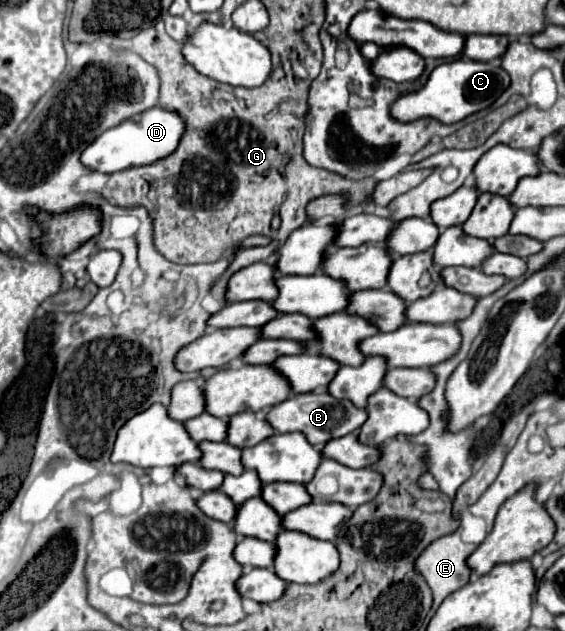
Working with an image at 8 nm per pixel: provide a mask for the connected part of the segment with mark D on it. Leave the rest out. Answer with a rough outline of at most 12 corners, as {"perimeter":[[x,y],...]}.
{"perimeter":[[164,107],[104,131],[82,163],[100,173],[174,153],[186,123]]}

